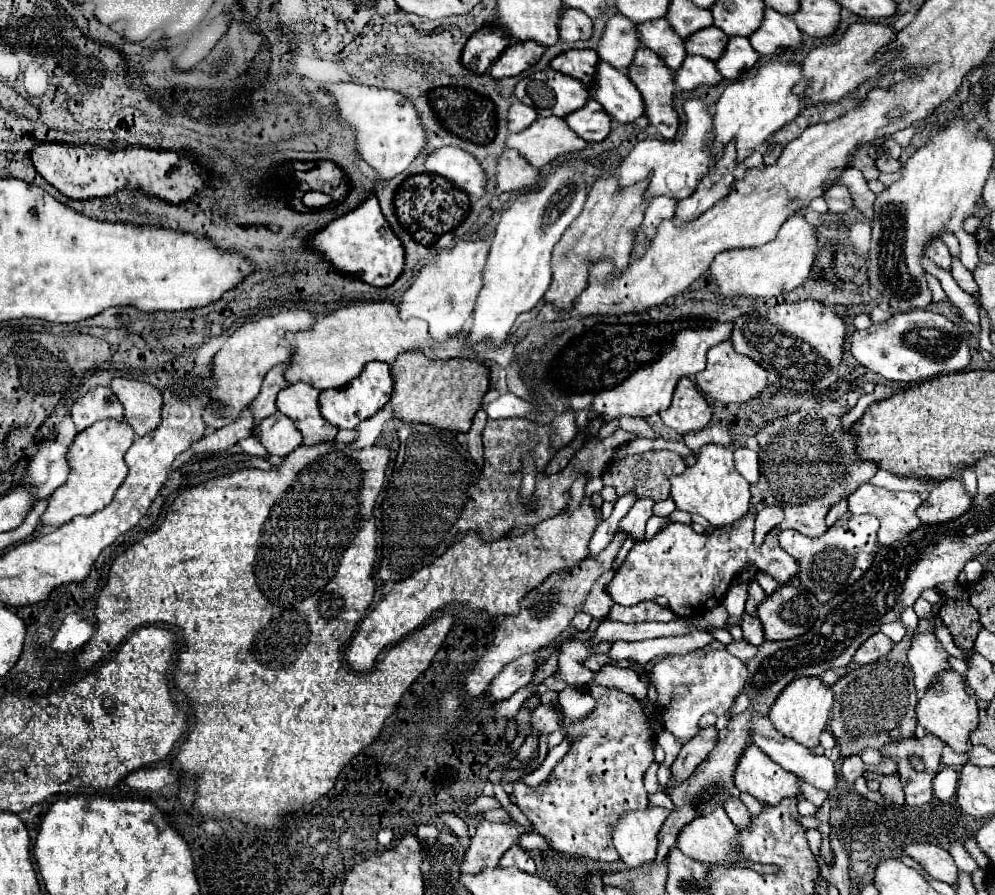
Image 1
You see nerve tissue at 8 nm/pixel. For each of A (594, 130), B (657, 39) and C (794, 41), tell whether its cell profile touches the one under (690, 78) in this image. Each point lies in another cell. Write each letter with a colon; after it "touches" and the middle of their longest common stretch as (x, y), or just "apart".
A: apart
B: touches (681, 64)
C: apart

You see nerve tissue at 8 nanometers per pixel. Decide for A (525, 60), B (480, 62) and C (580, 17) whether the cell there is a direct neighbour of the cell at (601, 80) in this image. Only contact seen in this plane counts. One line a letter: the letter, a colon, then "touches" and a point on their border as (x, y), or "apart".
A: apart
B: apart
C: apart

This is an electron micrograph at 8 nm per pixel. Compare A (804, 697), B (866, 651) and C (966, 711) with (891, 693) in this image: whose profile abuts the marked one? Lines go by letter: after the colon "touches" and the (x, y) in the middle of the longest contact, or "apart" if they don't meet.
A: touches (832, 700)
B: touches (877, 659)
C: touches (915, 710)

